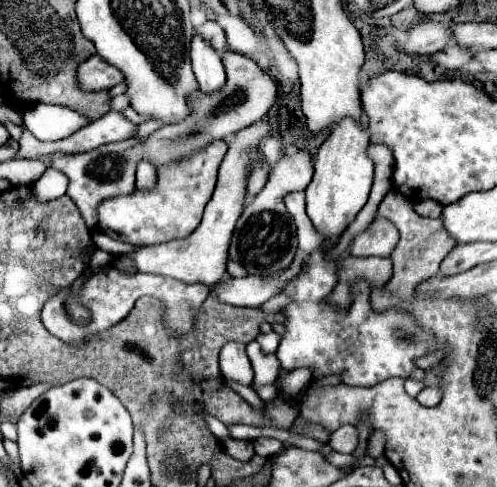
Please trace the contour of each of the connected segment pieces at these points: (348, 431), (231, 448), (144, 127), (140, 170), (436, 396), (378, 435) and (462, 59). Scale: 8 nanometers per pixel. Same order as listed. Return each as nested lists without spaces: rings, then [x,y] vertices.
[[[350,424],[346,426],[340,426],[332,436],[330,436],[330,442],[328,442],[334,450],[338,452],[344,452],[344,454],[352,454],[358,446],[358,430]]]
[[[226,438],[221,440],[221,443],[231,457],[240,461],[248,461],[255,454],[253,444],[247,440]]]
[[[148,120],[148,122],[142,122],[142,124],[138,124],[136,126],[136,132],[134,132],[134,138],[144,138],[144,136],[148,136],[148,134],[152,134],[154,130],[158,130],[162,126],[162,122],[152,122],[152,120]]]
[[[142,160],[136,169],[135,187],[137,189],[148,190],[154,184],[156,184],[156,168],[150,162]]]
[[[426,386],[422,388],[422,392],[416,396],[416,400],[422,404],[422,406],[436,406],[442,398],[442,390],[436,388],[436,386]]]
[[[374,431],[368,443],[368,456],[378,458],[384,454],[386,438],[383,432]]]
[[[446,46],[444,50],[440,50],[438,54],[430,54],[428,56],[430,64],[436,64],[440,68],[446,68],[446,70],[458,70],[462,68],[464,64],[468,64],[472,60],[472,50],[468,48],[460,48],[460,46]]]

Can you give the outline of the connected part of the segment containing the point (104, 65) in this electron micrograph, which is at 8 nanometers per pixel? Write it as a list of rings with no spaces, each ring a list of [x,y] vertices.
[[[94,54],[78,66],[76,78],[80,90],[98,92],[98,90],[110,90],[112,86],[120,84],[122,72],[110,66],[108,62],[104,62],[102,58],[98,58],[98,54]]]

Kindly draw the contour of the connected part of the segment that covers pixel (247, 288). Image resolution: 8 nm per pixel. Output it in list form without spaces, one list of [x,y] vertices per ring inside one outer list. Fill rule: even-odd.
[[[300,258],[292,262],[292,266],[276,276],[276,278],[260,278],[260,276],[244,276],[244,278],[228,278],[216,286],[216,296],[232,306],[262,306],[272,296],[280,294],[284,284],[294,278],[300,270]]]

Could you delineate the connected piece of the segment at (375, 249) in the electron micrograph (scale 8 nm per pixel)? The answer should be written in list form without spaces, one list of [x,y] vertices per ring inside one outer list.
[[[376,216],[374,222],[364,230],[360,236],[354,238],[352,242],[352,256],[390,256],[392,250],[398,244],[398,230],[396,226],[386,220]]]

